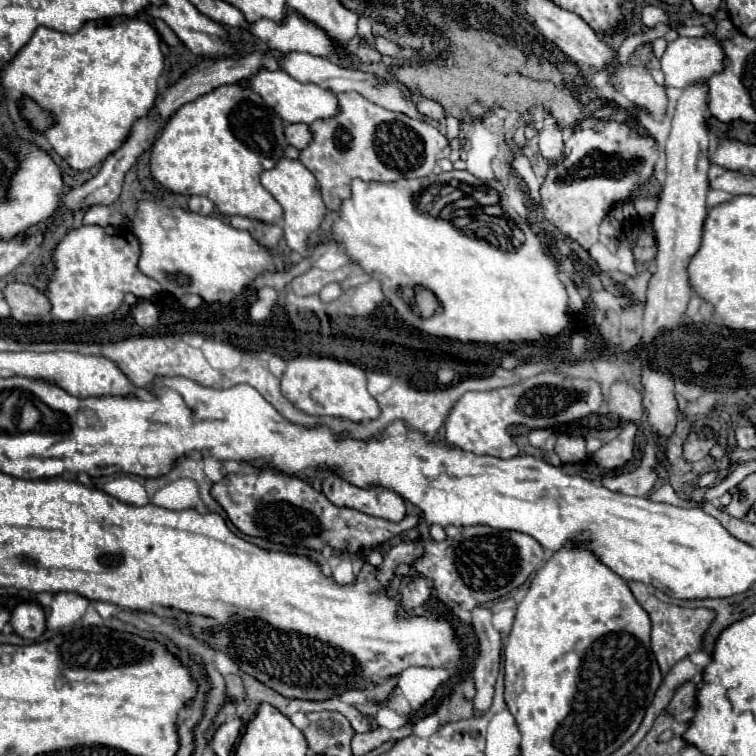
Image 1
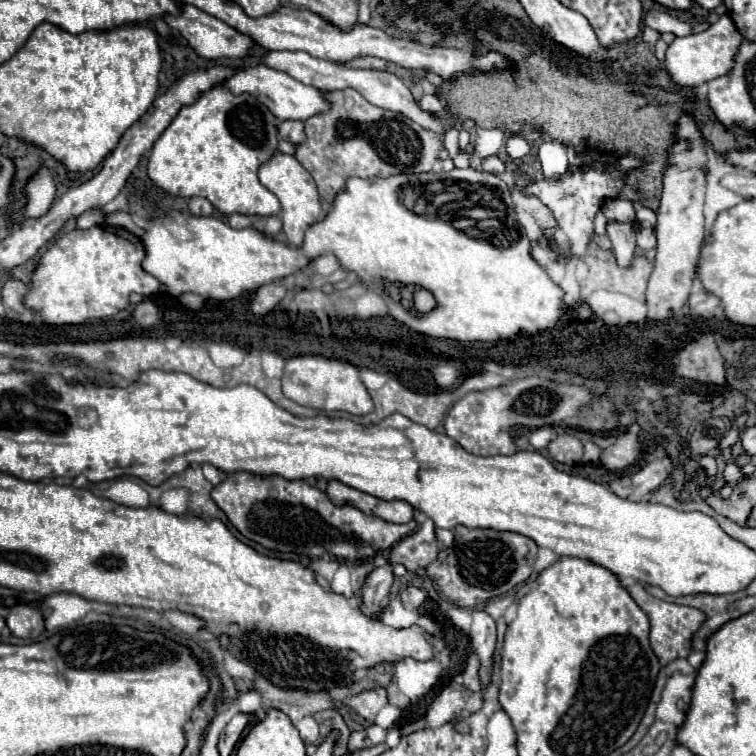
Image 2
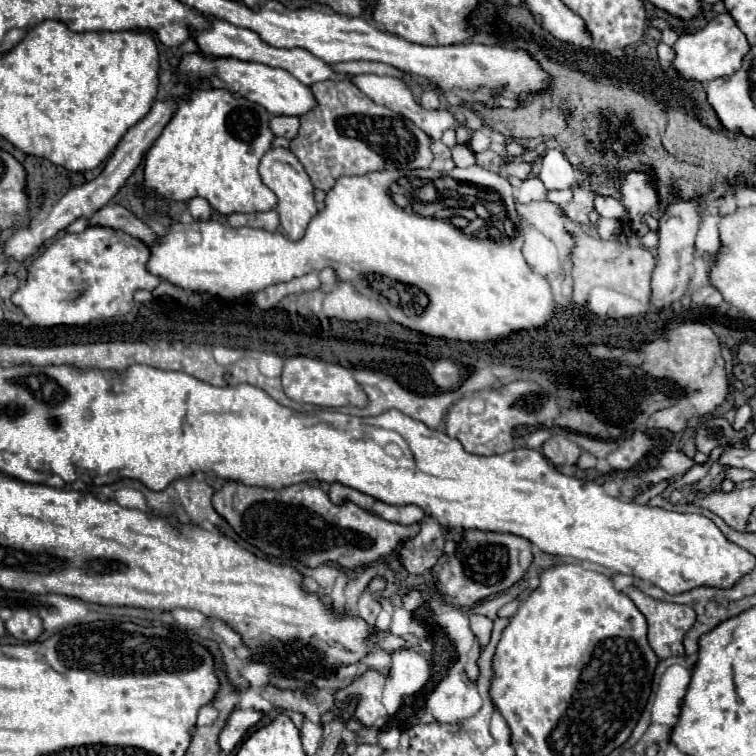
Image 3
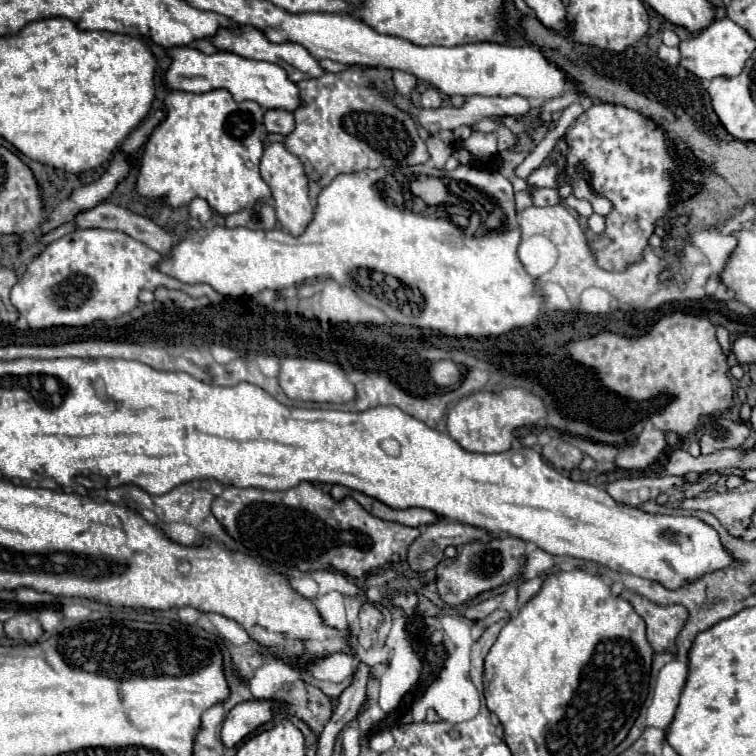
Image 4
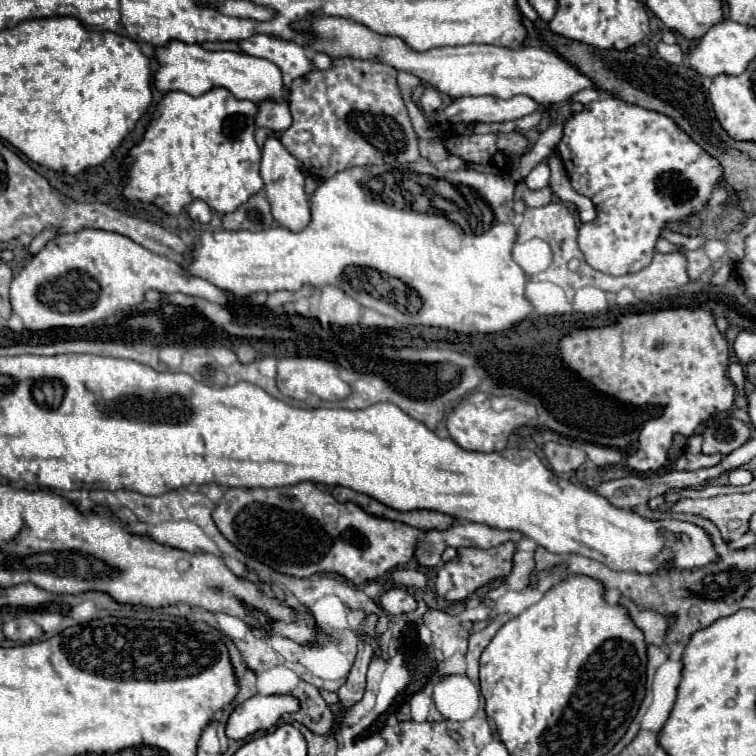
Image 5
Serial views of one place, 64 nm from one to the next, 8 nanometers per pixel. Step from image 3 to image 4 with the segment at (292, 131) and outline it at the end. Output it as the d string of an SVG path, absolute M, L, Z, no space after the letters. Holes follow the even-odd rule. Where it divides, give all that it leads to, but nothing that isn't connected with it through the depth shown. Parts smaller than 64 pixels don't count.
M266 110L264 126L268 132L290 134L294 130L294 116L288 110Z

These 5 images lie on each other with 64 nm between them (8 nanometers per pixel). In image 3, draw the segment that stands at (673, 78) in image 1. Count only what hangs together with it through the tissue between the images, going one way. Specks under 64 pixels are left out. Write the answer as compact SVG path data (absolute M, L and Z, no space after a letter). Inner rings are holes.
M720 14L714 20L710 20L706 24L704 30L698 30L694 34L684 34L678 38L678 42L674 44L676 50L676 58L674 58L674 68L690 80L698 80L698 82L708 82L720 76L732 76L732 72L736 72L736 68L740 68L744 56L748 54L748 40L744 36L744 32L740 32L740 28L736 28L736 22L732 20L732 16L728 14Z

